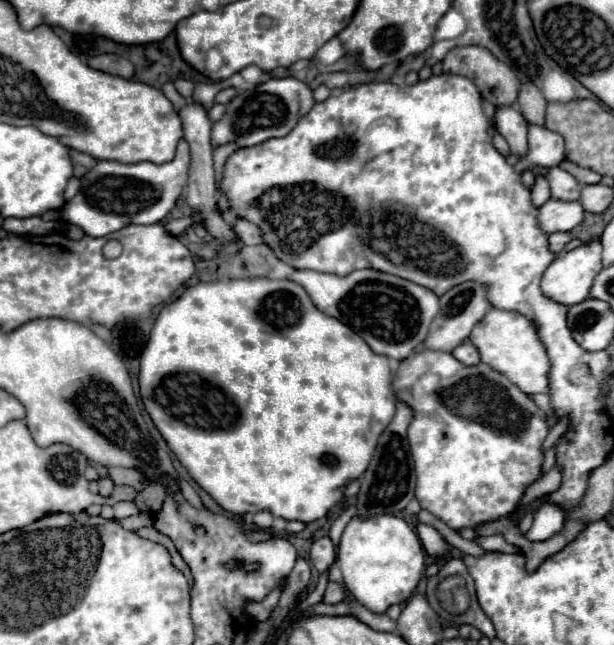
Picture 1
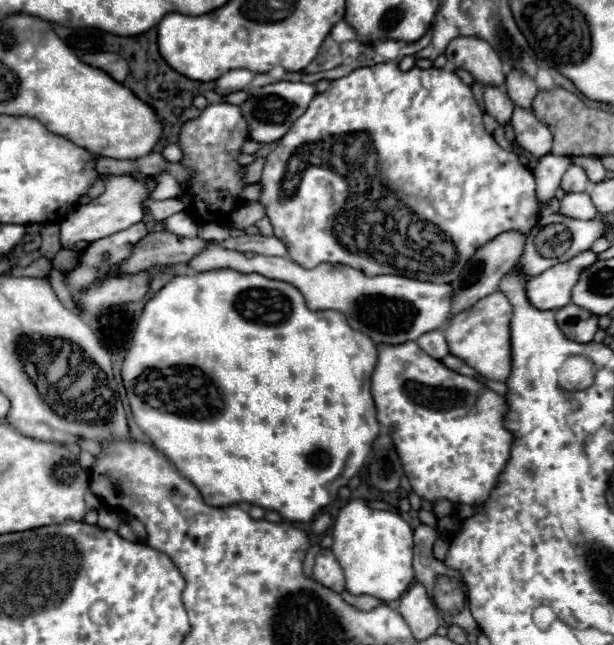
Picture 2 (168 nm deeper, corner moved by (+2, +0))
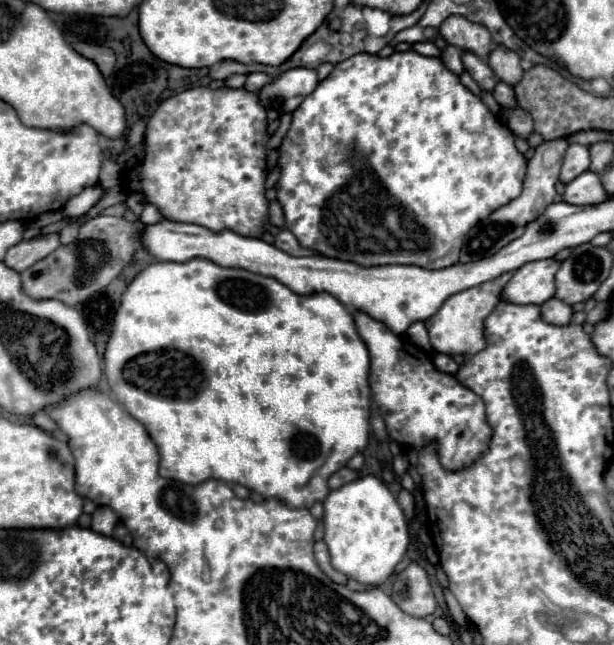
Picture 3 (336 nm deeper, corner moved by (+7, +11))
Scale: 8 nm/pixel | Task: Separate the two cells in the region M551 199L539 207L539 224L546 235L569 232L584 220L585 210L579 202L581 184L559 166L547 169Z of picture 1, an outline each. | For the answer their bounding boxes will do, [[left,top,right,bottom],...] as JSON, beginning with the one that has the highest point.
[[547,166,581,201],[539,199,585,235]]

